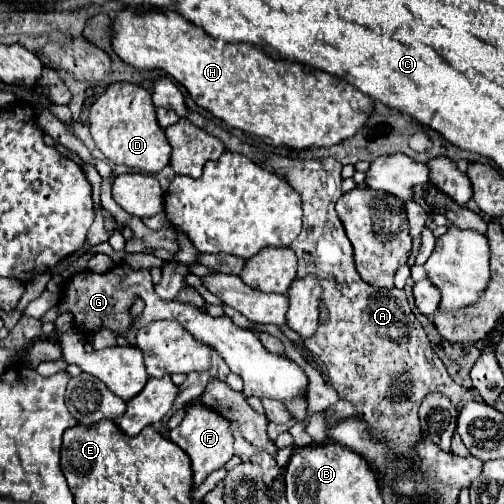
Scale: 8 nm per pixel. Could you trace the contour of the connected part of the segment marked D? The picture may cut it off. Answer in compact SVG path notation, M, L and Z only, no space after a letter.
M112 83L90 107L90 133L98 149L112 163L160 173L170 163L170 143L156 121L156 107L150 93L134 83Z

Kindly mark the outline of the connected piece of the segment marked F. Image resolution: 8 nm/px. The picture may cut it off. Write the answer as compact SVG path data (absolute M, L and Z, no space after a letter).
M200 403L188 405L186 417L182 419L182 423L176 429L172 429L168 433L168 437L170 437L170 441L174 441L190 457L192 473L194 473L194 487L204 483L206 477L212 471L222 469L234 455L234 449L232 449L234 437L230 433L230 423L224 417L220 417L218 413L212 413L210 409L202 407Z

